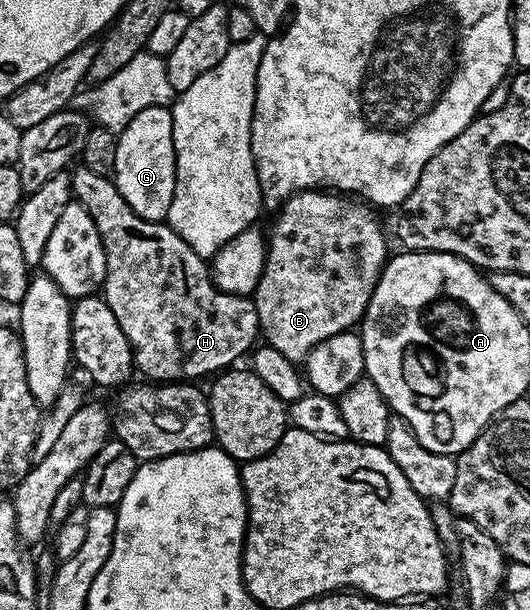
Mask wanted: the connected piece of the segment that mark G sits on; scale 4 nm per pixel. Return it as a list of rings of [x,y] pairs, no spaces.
[[[166,106],[144,108],[138,112],[130,120],[128,126],[117,134],[119,143],[117,144],[117,160],[113,171],[113,181],[117,189],[121,192],[121,196],[125,196],[125,204],[129,204],[129,208],[133,208],[133,212],[137,212],[137,216],[141,216],[150,222],[161,222],[166,219],[169,212],[169,204],[173,204],[173,196],[175,195],[175,149],[173,148],[173,116],[170,109]]]

